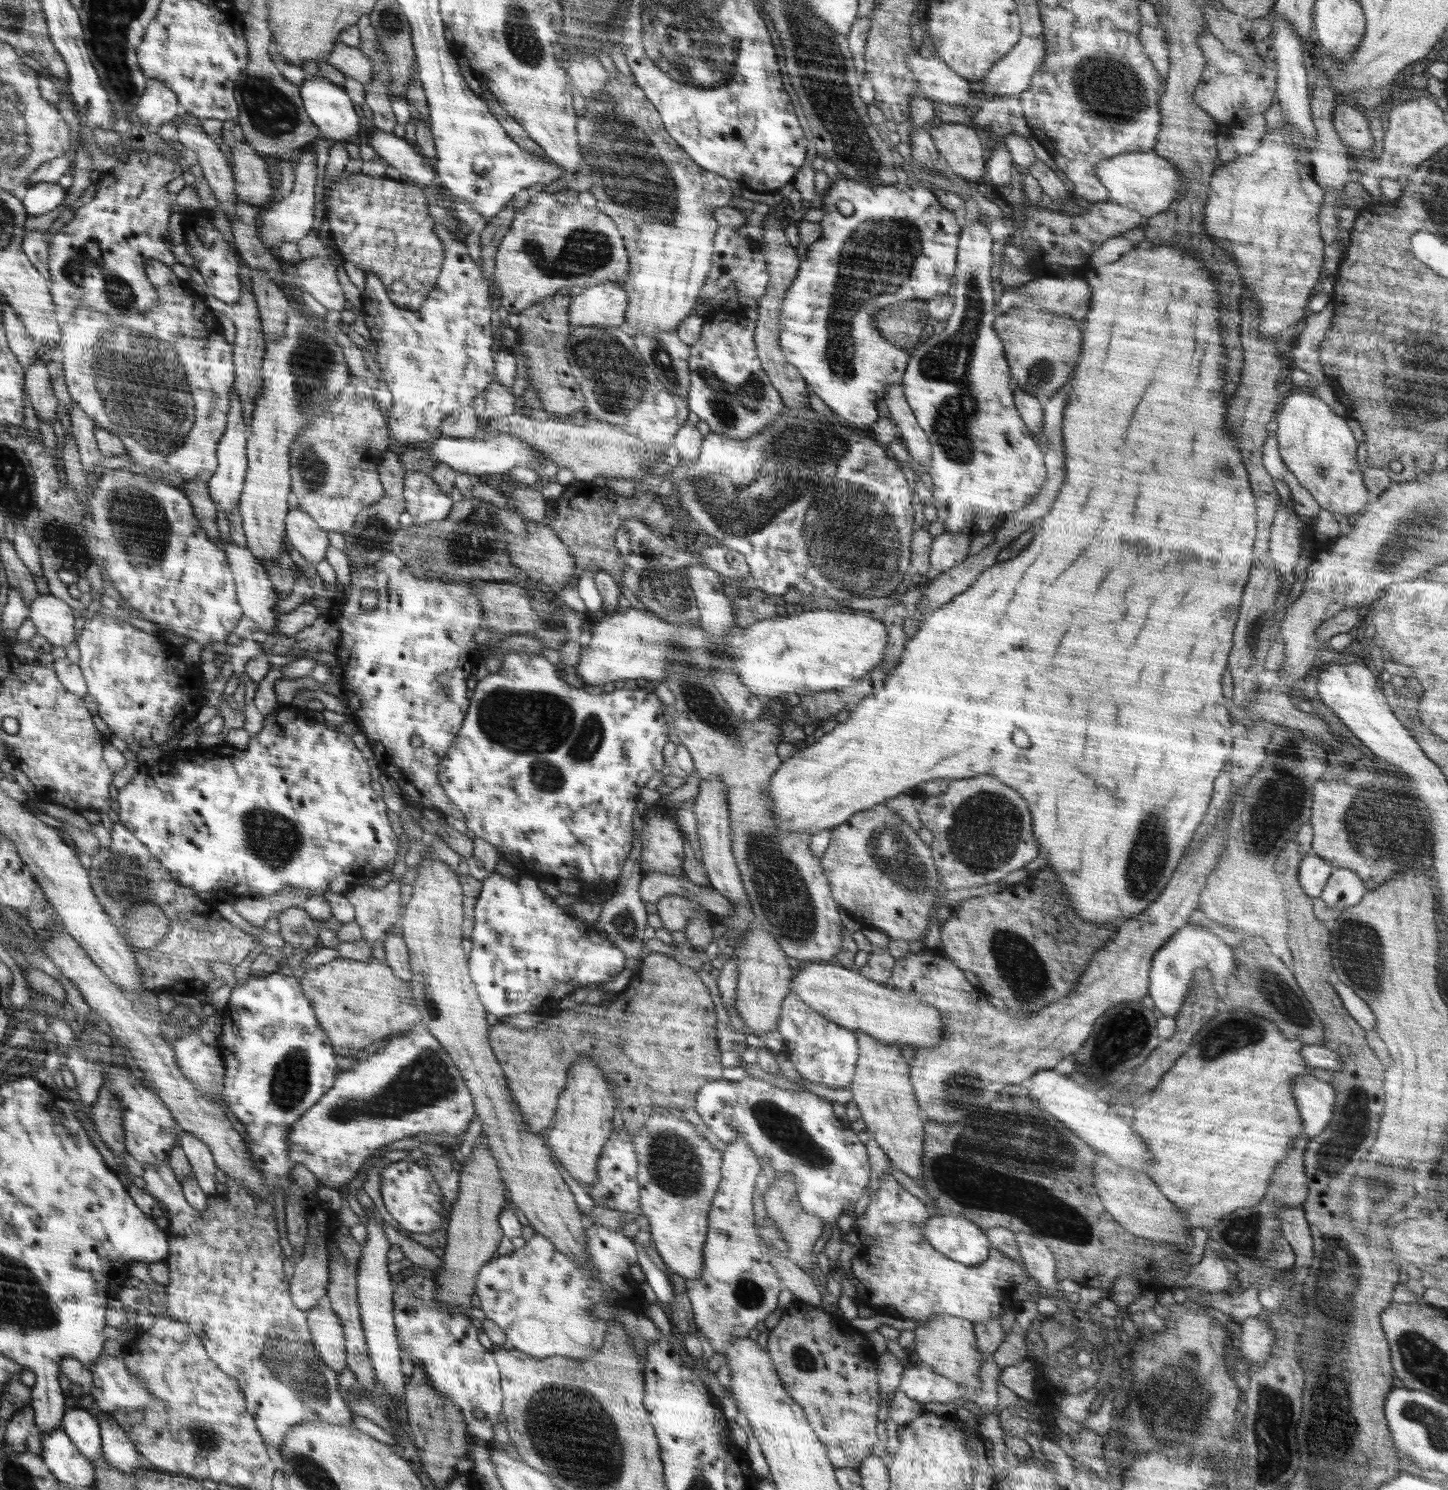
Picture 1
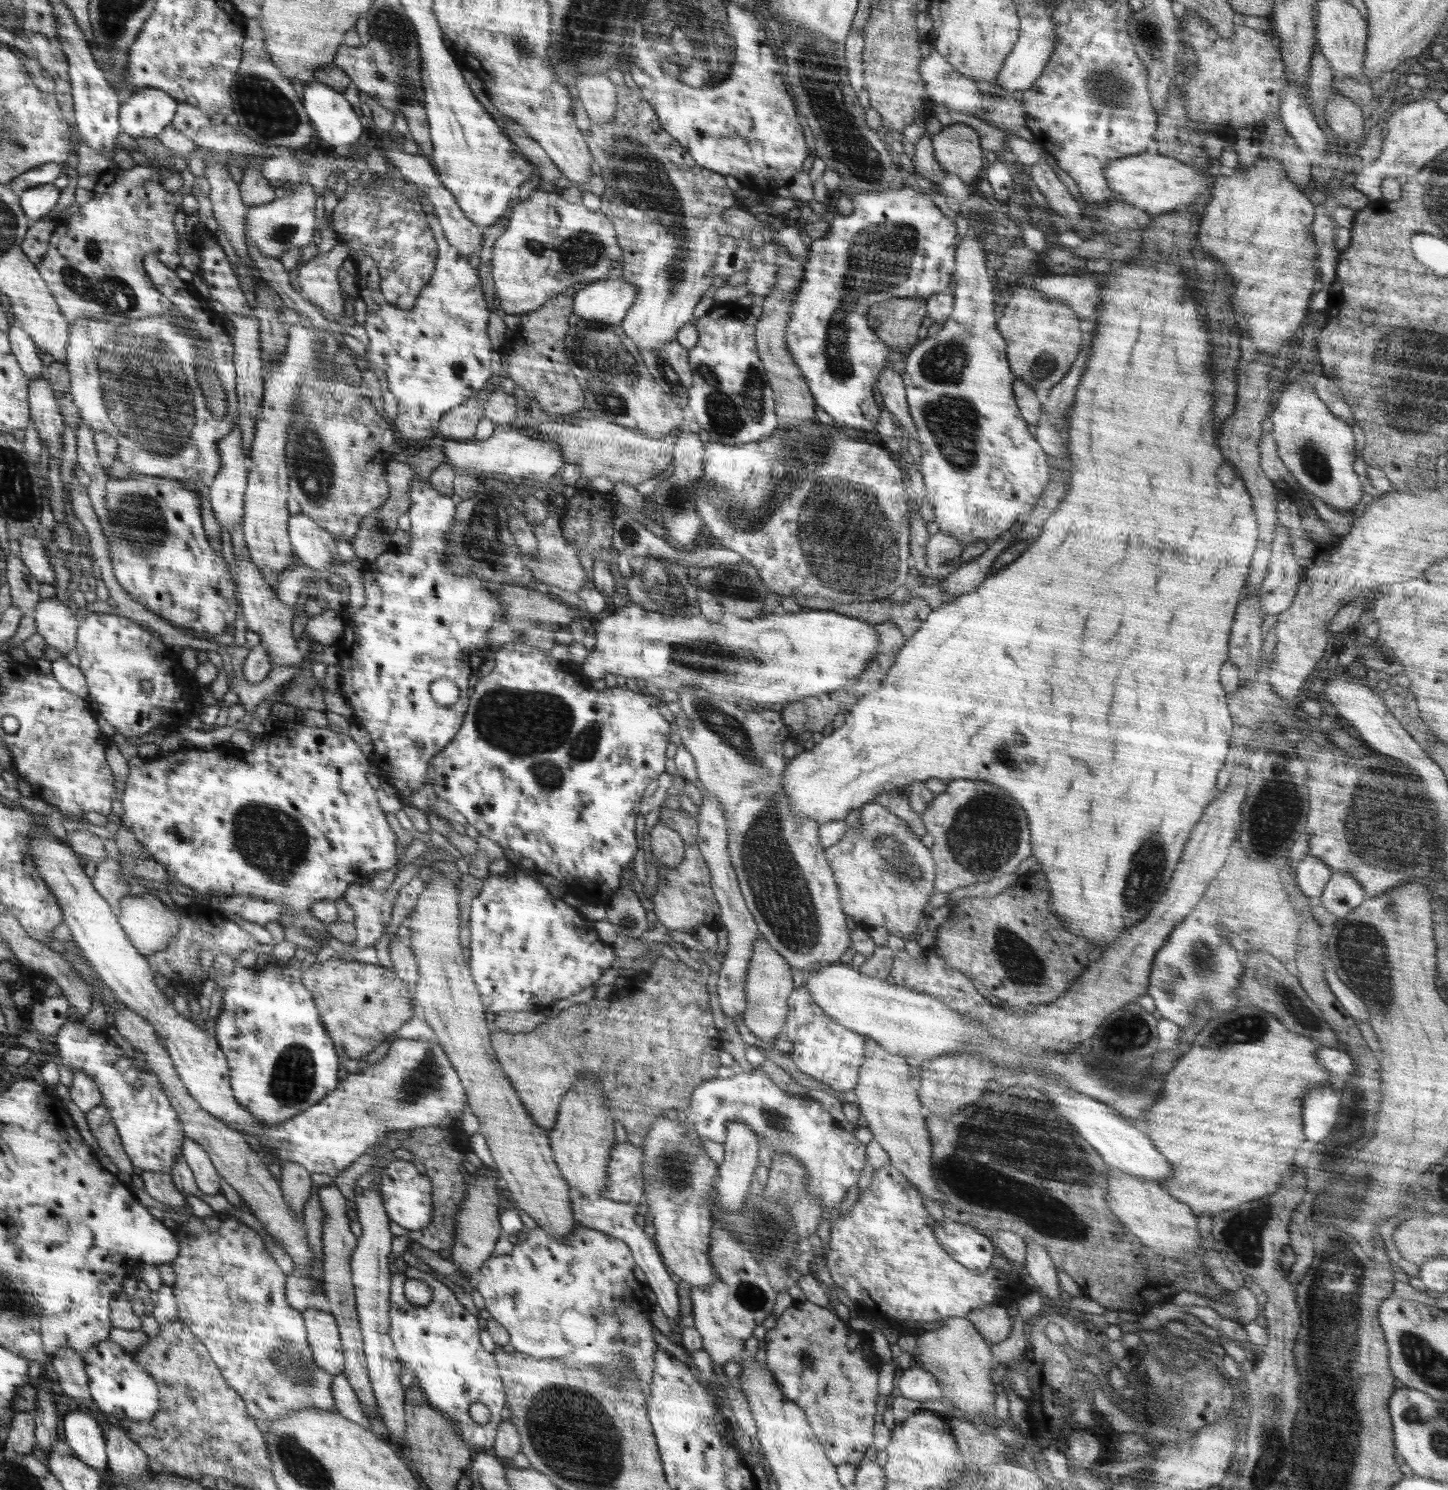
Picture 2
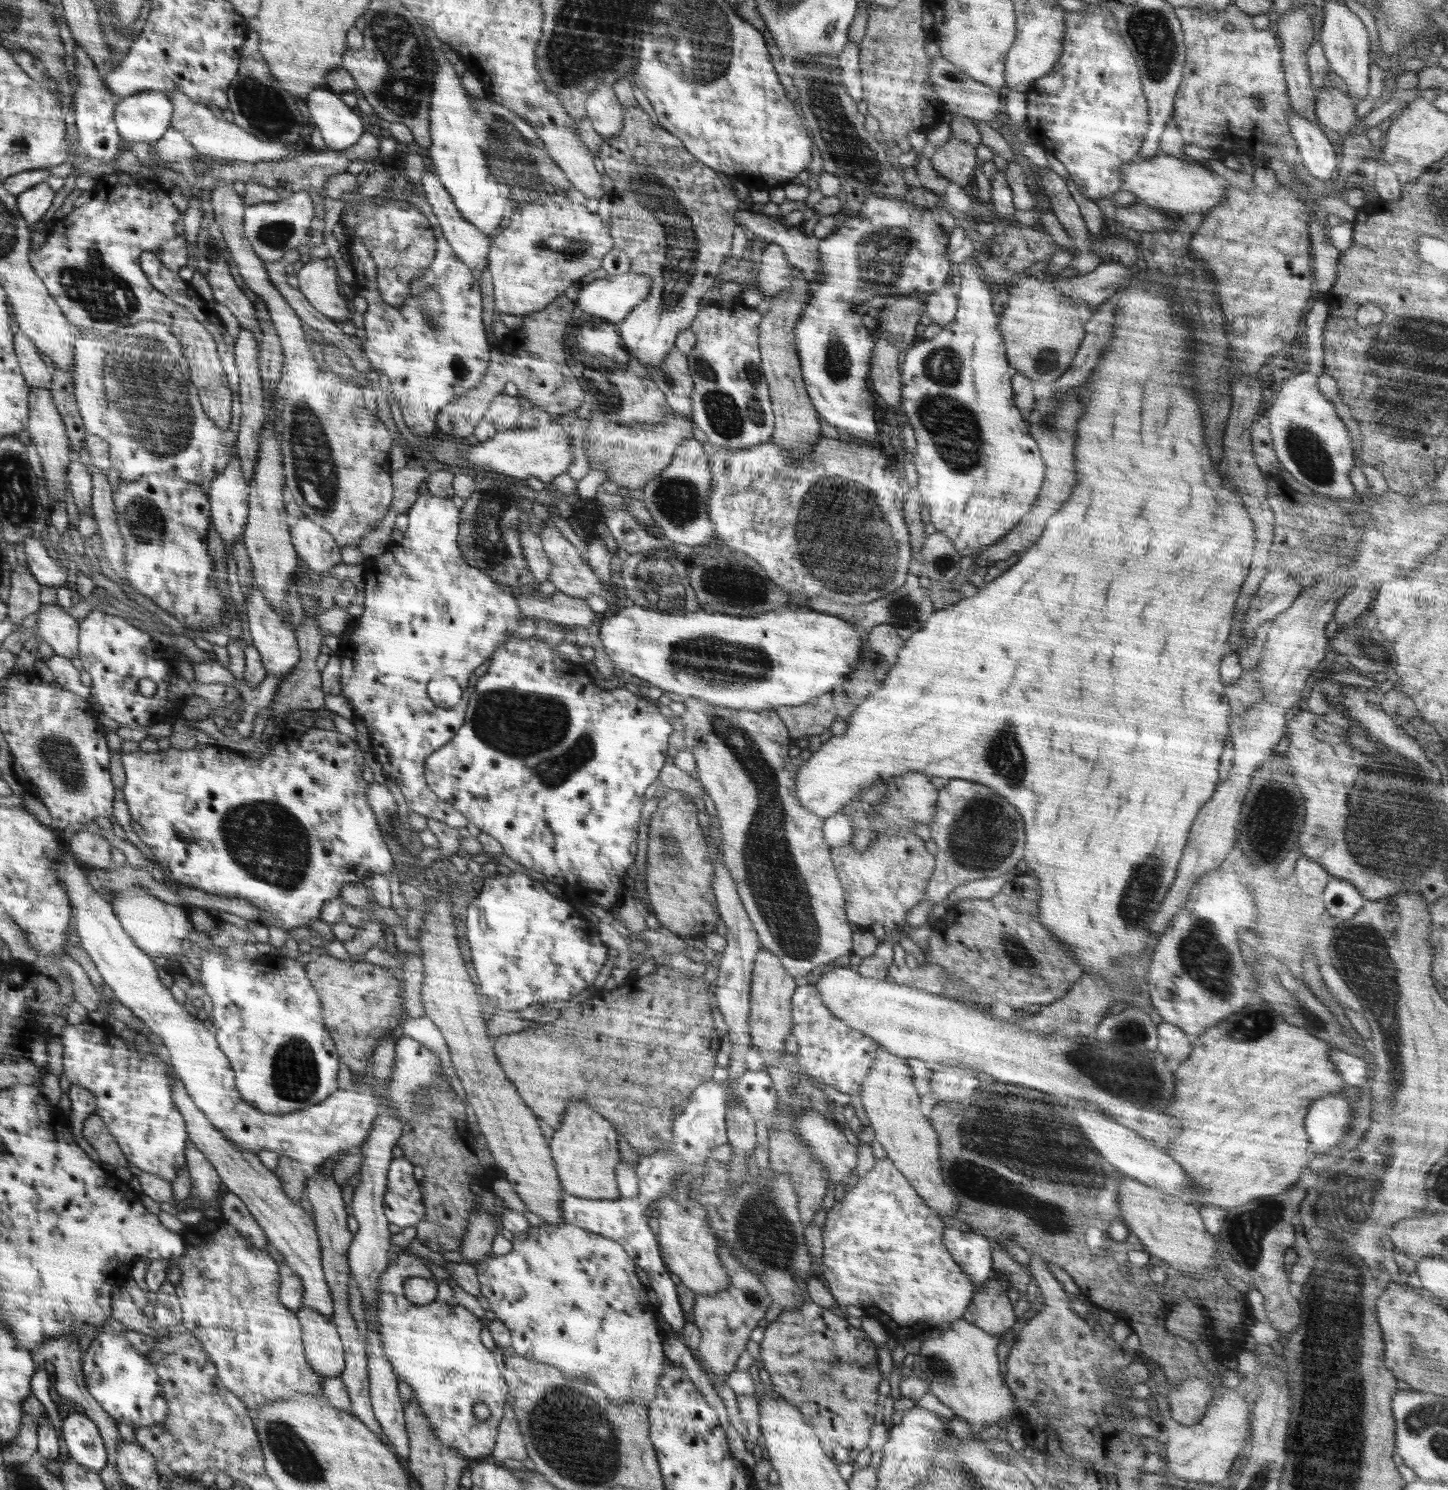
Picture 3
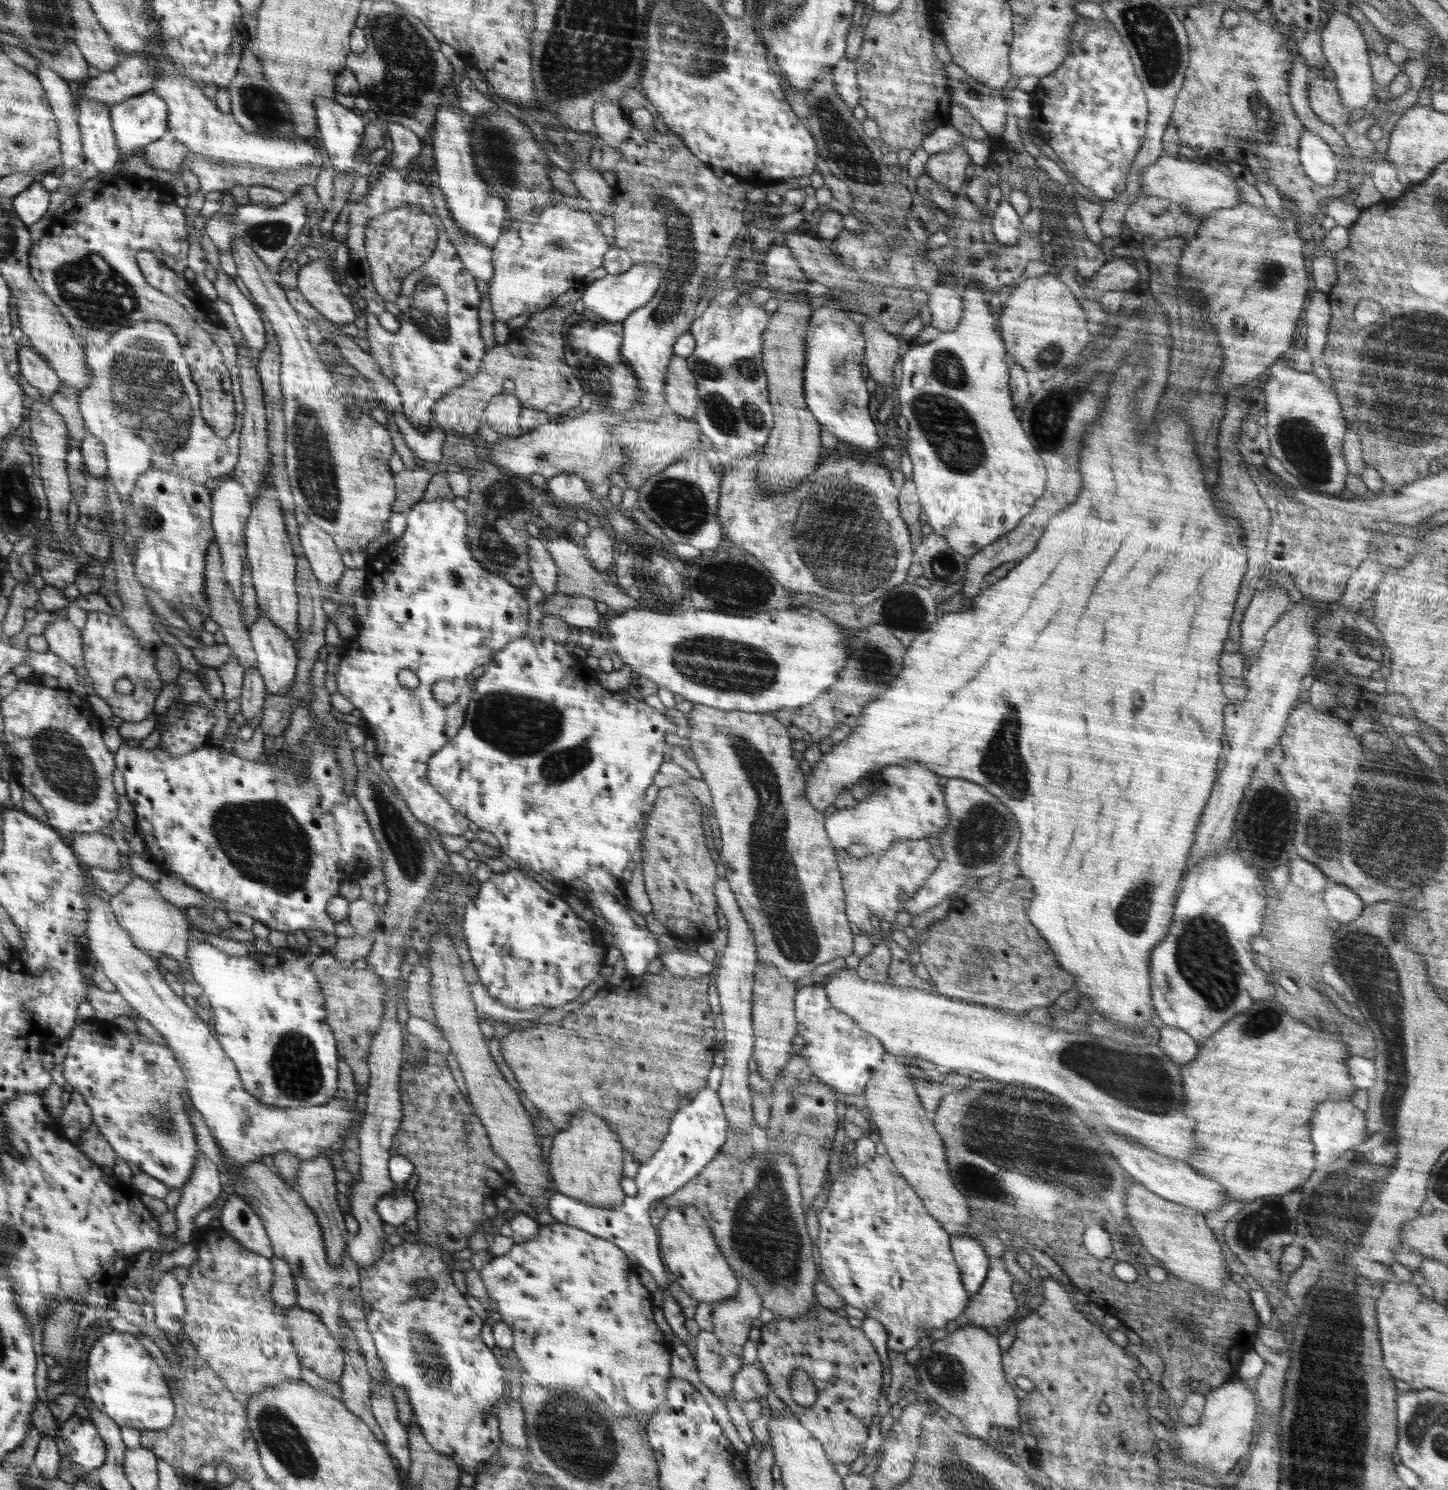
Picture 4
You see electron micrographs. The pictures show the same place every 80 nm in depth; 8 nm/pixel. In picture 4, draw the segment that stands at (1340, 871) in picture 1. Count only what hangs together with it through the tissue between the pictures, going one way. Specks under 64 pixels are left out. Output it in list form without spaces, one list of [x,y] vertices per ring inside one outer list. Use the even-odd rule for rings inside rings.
[[[1330,880],[1327,881],[1326,887],[1321,894],[1329,916],[1339,923],[1347,923],[1358,918],[1366,906],[1351,888]]]

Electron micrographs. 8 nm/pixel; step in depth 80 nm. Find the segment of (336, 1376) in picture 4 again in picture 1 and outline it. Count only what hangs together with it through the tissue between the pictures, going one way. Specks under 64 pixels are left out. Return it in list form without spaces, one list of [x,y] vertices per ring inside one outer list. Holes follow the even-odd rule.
[[[318,1306],[307,1311],[308,1325],[315,1347],[330,1368],[341,1372],[347,1366],[345,1351],[345,1334],[341,1320],[331,1308]]]

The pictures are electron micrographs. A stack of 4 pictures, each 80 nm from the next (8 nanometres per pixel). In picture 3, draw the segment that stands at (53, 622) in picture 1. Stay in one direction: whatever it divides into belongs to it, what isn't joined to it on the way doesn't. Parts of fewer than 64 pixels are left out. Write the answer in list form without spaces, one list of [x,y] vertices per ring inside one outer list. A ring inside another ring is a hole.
[[[43,605],[37,612],[37,637],[46,642],[55,655],[78,658],[78,622],[60,605]]]

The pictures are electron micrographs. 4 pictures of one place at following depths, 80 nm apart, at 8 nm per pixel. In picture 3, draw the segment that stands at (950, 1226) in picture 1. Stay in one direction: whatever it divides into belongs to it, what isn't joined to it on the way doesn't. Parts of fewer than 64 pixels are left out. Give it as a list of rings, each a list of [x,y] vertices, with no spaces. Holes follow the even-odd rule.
[[[945,1228],[944,1245],[948,1253],[971,1278],[973,1283],[984,1283],[991,1276],[991,1250],[994,1243],[984,1235],[958,1228]]]

